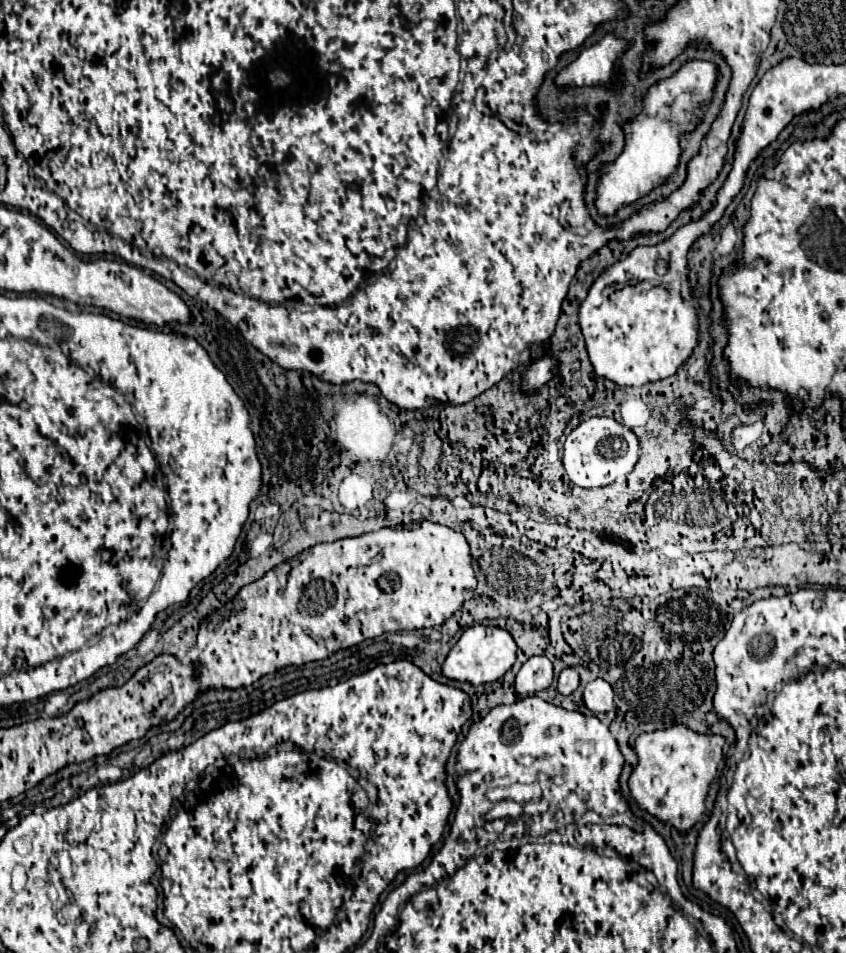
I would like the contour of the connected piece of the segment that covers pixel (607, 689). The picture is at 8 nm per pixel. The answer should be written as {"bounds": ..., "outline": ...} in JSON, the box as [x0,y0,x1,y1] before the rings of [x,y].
{"bounds":[583,679,613,713],"outline":[[[595,679],[591,683],[587,683],[585,691],[583,691],[583,703],[591,713],[607,713],[613,709],[613,689],[607,681],[603,679]]]}

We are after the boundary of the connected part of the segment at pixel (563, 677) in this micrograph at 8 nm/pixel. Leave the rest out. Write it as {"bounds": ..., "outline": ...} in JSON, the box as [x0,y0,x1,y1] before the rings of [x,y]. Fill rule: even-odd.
{"bounds":[557,669,579,695],"outline":[[[563,669],[559,675],[559,687],[557,691],[561,695],[571,695],[579,687],[579,675],[573,669]]]}

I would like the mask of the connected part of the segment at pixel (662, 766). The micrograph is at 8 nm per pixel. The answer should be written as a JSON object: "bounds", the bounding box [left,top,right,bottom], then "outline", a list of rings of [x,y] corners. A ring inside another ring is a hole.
{"bounds":[629,725,723,831],"outline":[[[673,725],[663,731],[641,735],[635,745],[639,765],[629,779],[633,799],[641,809],[657,815],[667,825],[673,825],[679,831],[691,829],[705,813],[705,795],[709,783],[715,779],[723,743],[723,737],[705,737],[685,729],[685,725]]]}

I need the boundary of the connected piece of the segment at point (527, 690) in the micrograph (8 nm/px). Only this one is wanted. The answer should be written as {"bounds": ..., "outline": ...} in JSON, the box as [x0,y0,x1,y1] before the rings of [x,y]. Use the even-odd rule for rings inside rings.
{"bounds":[515,655,553,695],"outline":[[[545,655],[531,657],[515,677],[515,689],[521,695],[533,695],[547,689],[553,681],[553,665]]]}

